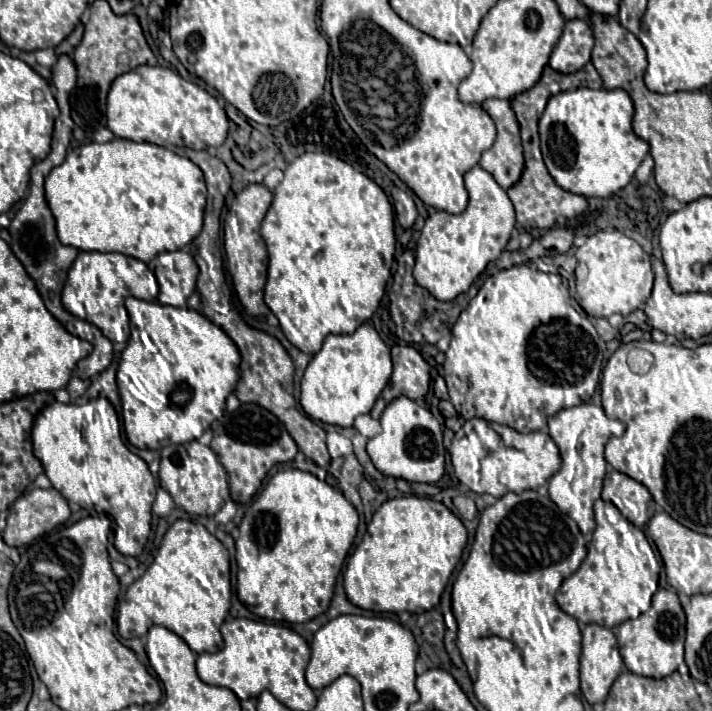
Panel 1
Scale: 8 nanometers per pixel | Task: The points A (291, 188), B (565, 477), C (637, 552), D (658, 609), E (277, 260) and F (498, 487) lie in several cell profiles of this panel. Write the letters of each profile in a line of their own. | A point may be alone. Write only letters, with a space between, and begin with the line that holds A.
A E
B
C
D
F

